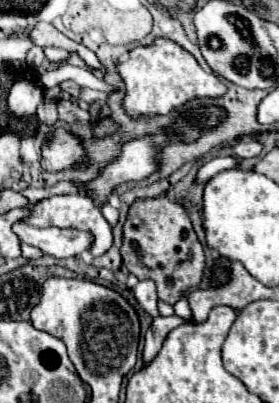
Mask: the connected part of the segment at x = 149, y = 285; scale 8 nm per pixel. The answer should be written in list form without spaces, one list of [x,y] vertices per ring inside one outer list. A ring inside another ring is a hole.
[[[138,281],[136,287],[132,289],[136,301],[142,305],[142,309],[150,317],[158,317],[158,295],[156,295],[156,283],[154,281]]]

